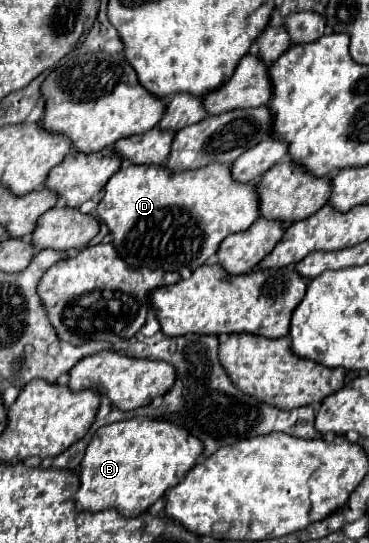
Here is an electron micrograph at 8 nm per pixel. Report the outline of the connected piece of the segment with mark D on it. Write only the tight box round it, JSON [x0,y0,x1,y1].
[97,164,259,268]

